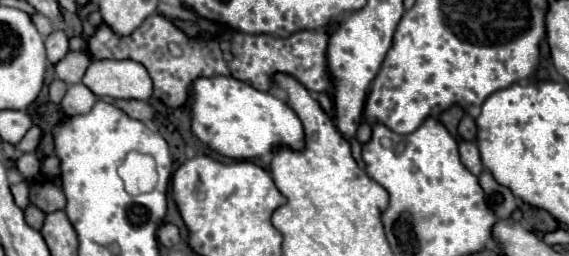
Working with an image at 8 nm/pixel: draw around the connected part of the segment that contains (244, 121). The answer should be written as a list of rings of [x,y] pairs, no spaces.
[[[212,75],[212,77],[200,77],[192,83],[192,133],[204,141],[210,149],[218,151],[220,155],[226,155],[230,159],[254,159],[264,153],[274,151],[278,145],[286,145],[292,149],[304,147],[304,129],[298,119],[298,115],[278,97],[258,91],[252,85],[224,77],[224,75]]]

